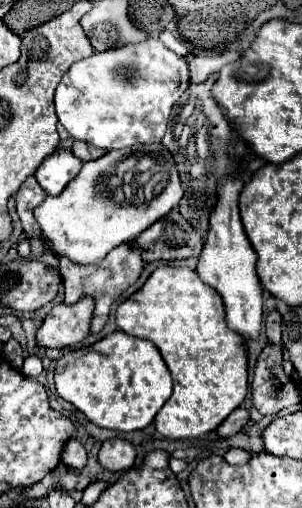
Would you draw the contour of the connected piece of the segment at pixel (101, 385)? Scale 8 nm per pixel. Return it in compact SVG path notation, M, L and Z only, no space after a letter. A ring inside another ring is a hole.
M114 331L90 347L66 351L56 361L56 391L82 411L94 425L130 433L144 429L172 395L172 377L158 351L148 339Z

